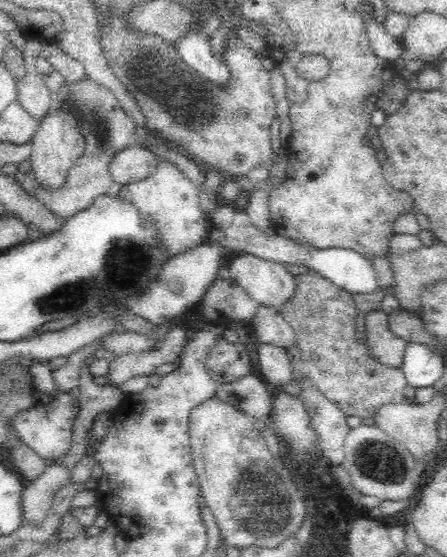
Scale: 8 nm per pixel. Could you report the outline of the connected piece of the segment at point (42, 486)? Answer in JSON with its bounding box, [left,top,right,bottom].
[22,464,70,522]

